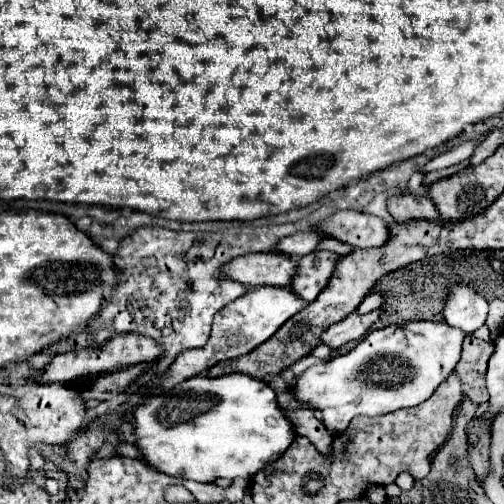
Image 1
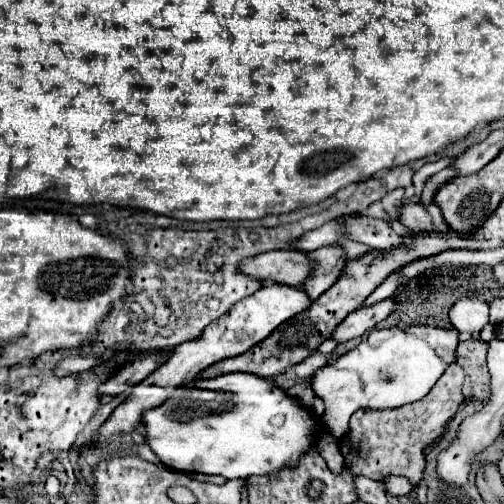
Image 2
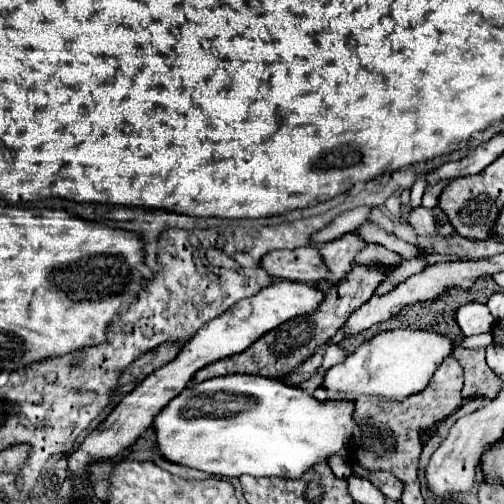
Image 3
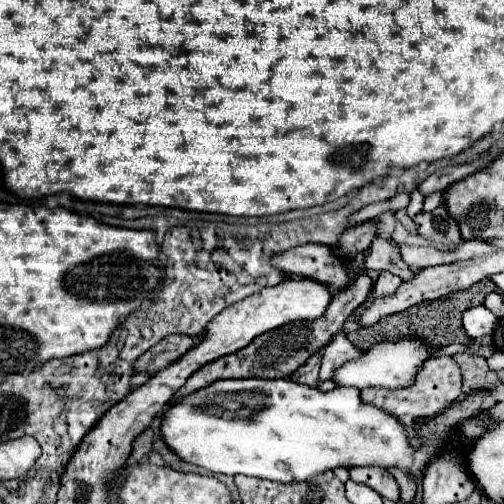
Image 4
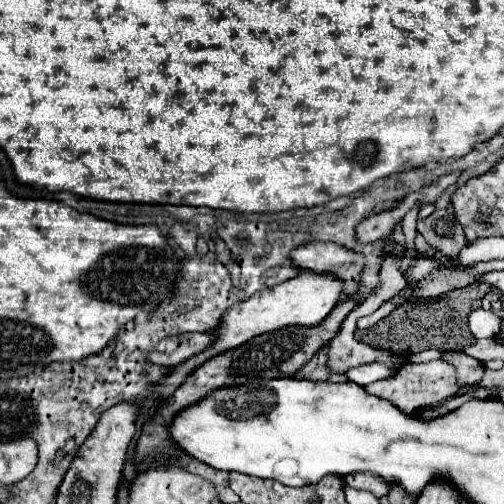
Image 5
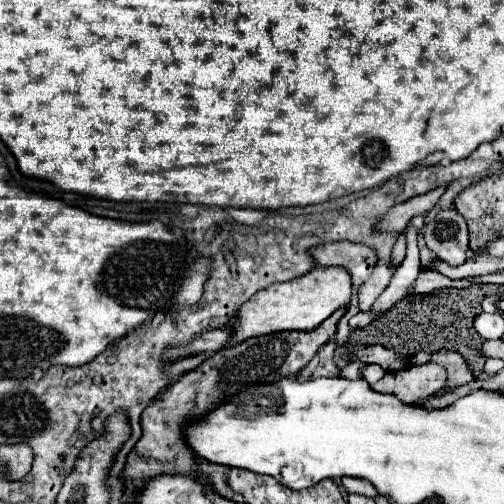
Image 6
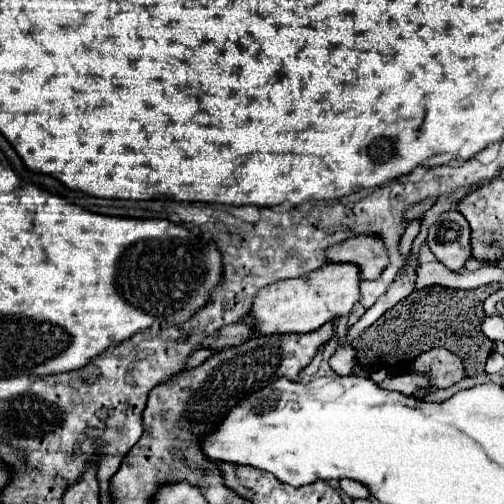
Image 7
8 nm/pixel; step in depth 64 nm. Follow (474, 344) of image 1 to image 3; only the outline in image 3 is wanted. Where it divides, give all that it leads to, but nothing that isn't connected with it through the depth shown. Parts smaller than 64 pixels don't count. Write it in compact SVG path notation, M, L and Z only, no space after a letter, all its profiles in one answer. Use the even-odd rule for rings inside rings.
M456 346L452 356L460 362L464 368L464 398L494 398L496 392L500 392L500 380L496 380L494 372L488 368L484 360L484 348L464 348Z

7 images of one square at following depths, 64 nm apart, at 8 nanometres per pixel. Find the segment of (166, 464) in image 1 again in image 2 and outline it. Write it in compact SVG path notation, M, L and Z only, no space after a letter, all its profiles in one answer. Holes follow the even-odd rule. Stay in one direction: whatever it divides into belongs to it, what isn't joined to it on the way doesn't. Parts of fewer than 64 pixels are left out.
M224 374L220 378L212 378L212 380L202 380L196 378L192 382L188 382L186 386L178 388L174 396L170 396L168 400L164 400L160 406L148 410L142 414L142 424L146 426L146 440L148 446L152 448L152 452L158 456L158 460L176 472L186 472L186 474L220 474L228 480L232 478L248 478L254 474L268 474L268 472L278 472L280 468L294 468L296 460L302 456L302 452L306 452L308 446L314 444L314 436L320 432L322 428L322 420L308 408L300 406L292 396L288 396L284 390L280 390L272 380L260 378L260 376L250 376L250 374Z

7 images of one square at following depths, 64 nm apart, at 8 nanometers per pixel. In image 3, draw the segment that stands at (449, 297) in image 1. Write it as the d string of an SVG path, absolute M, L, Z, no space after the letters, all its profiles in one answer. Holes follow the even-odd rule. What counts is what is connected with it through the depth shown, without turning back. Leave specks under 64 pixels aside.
M470 302L470 304L464 304L456 310L456 322L458 322L464 336L474 336L474 334L490 332L494 318L492 318L486 304Z

